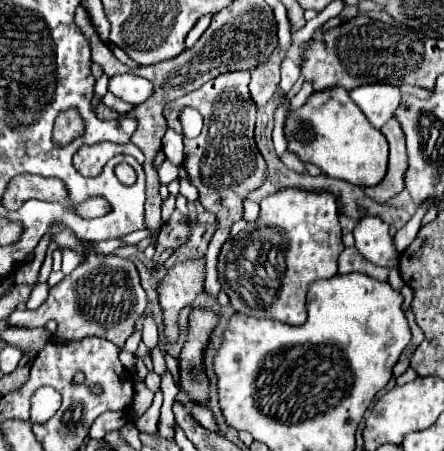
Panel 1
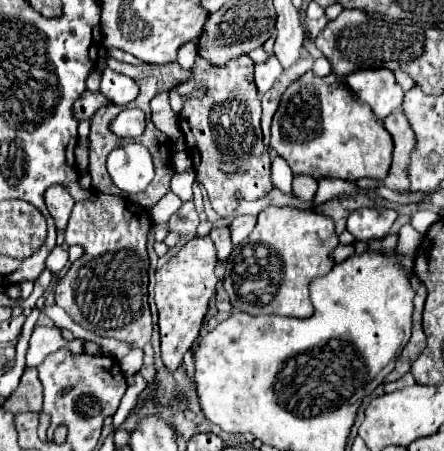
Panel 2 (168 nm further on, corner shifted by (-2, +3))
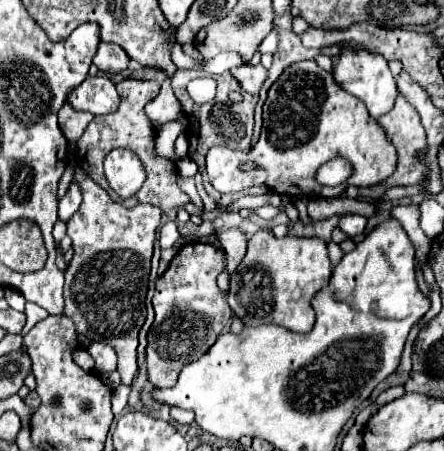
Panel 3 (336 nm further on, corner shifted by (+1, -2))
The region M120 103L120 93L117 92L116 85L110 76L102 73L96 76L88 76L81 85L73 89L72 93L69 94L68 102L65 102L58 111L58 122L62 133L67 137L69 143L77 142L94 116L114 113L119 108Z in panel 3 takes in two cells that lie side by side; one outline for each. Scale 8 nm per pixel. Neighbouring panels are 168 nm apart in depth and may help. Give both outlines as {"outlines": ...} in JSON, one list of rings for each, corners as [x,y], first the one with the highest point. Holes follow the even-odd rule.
{"outlines":[[[[100,73],[96,76],[88,76],[81,85],[73,89],[69,94],[68,102],[79,111],[101,116],[117,111],[121,97],[110,76]]],[[[65,102],[58,111],[59,125],[69,143],[77,142],[81,138],[81,134],[85,132],[87,125],[92,119],[94,119],[92,113],[79,111],[79,109],[70,106],[69,102]]]]}

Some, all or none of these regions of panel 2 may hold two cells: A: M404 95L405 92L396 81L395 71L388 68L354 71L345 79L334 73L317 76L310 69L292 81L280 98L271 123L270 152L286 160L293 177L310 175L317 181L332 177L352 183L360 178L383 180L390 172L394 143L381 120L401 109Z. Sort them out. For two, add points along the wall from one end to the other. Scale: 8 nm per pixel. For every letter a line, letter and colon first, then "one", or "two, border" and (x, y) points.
A: two, border (345, 79), (346, 86), (380, 121)

